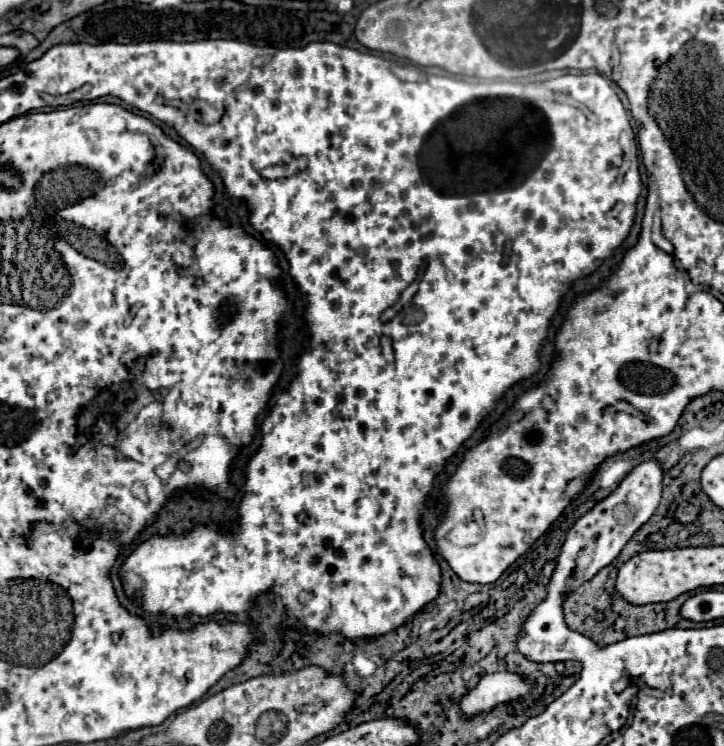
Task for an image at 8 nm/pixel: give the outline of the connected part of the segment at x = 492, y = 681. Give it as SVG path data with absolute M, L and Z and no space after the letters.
M516 672L486 674L460 698L460 714L464 720L472 720L478 714L488 714L500 704L516 702L528 696L532 680Z

